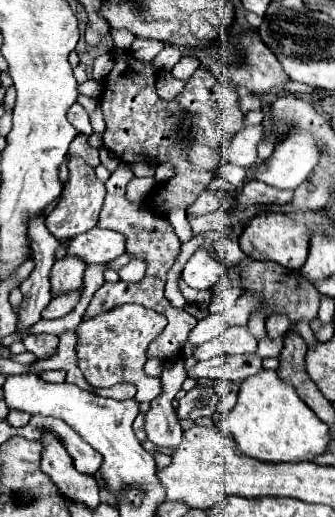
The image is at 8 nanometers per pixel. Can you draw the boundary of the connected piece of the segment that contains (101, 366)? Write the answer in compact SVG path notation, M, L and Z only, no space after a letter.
M121 305L111 311L99 313L93 319L81 319L77 325L77 365L83 377L93 387L111 387L117 383L133 383L137 387L137 399L153 401L161 393L161 381L145 375L143 365L147 361L149 343L165 329L165 317L141 305Z

